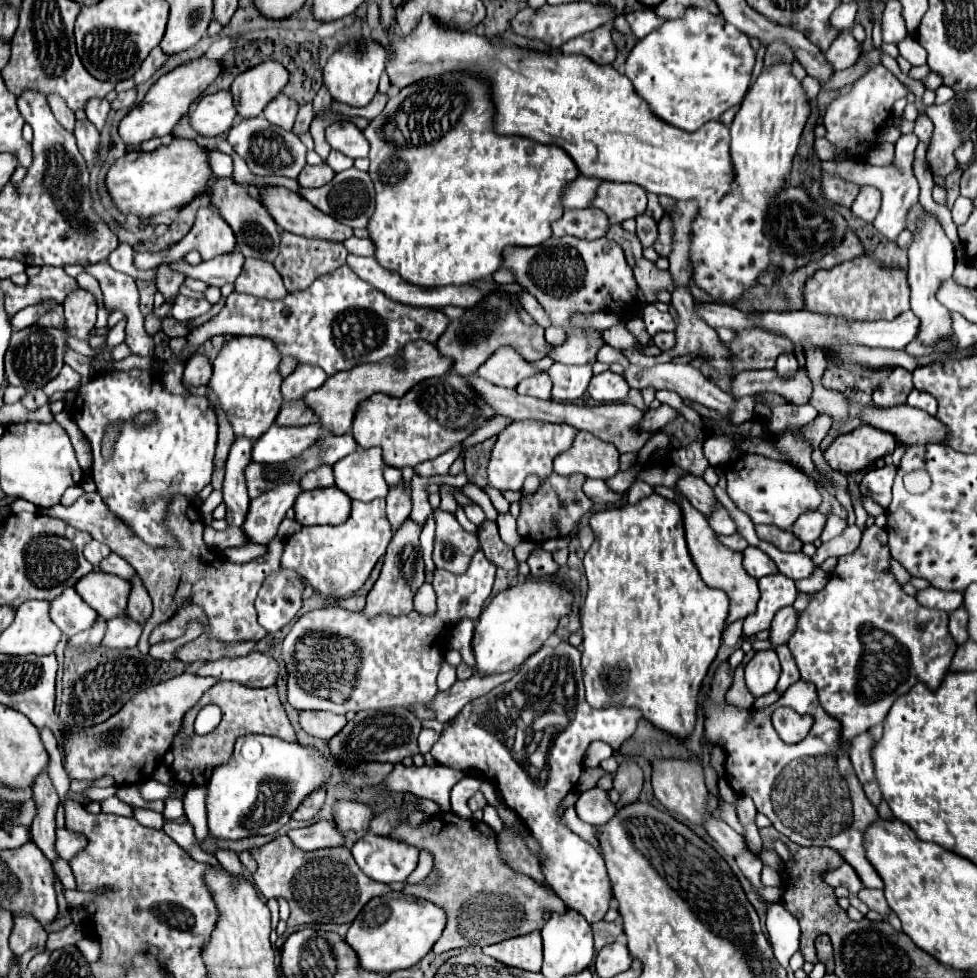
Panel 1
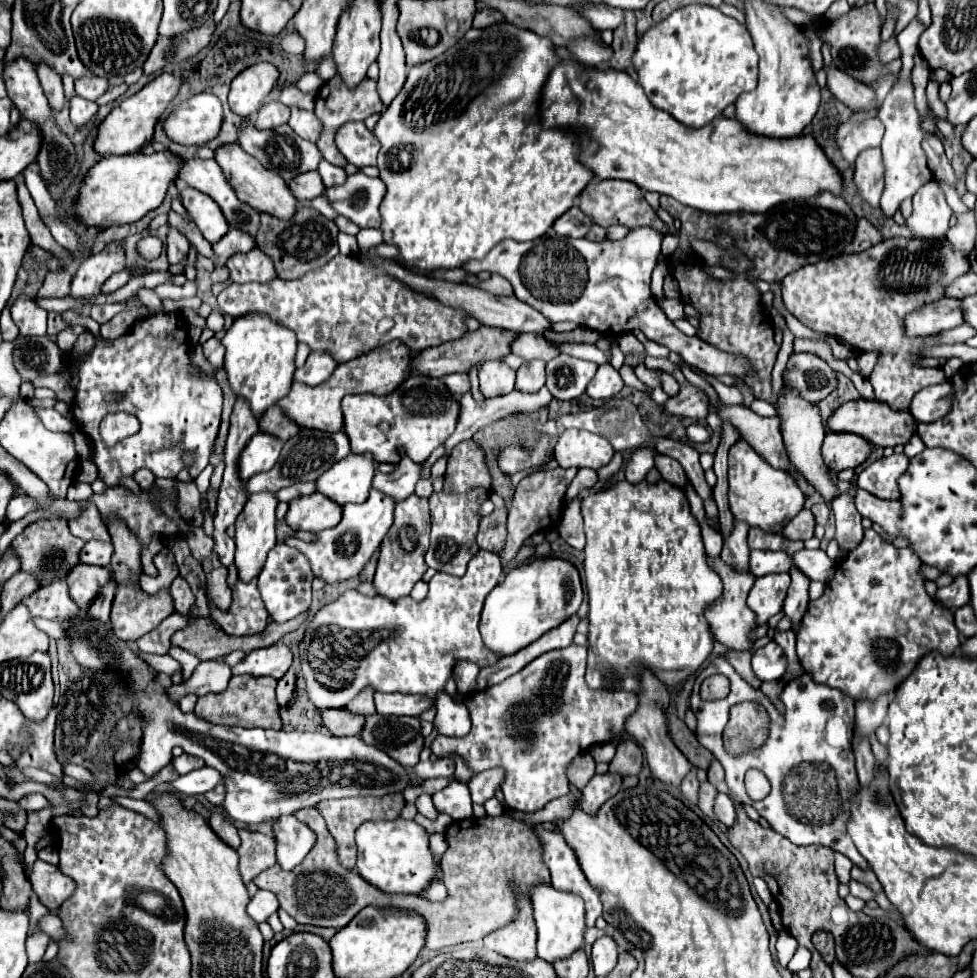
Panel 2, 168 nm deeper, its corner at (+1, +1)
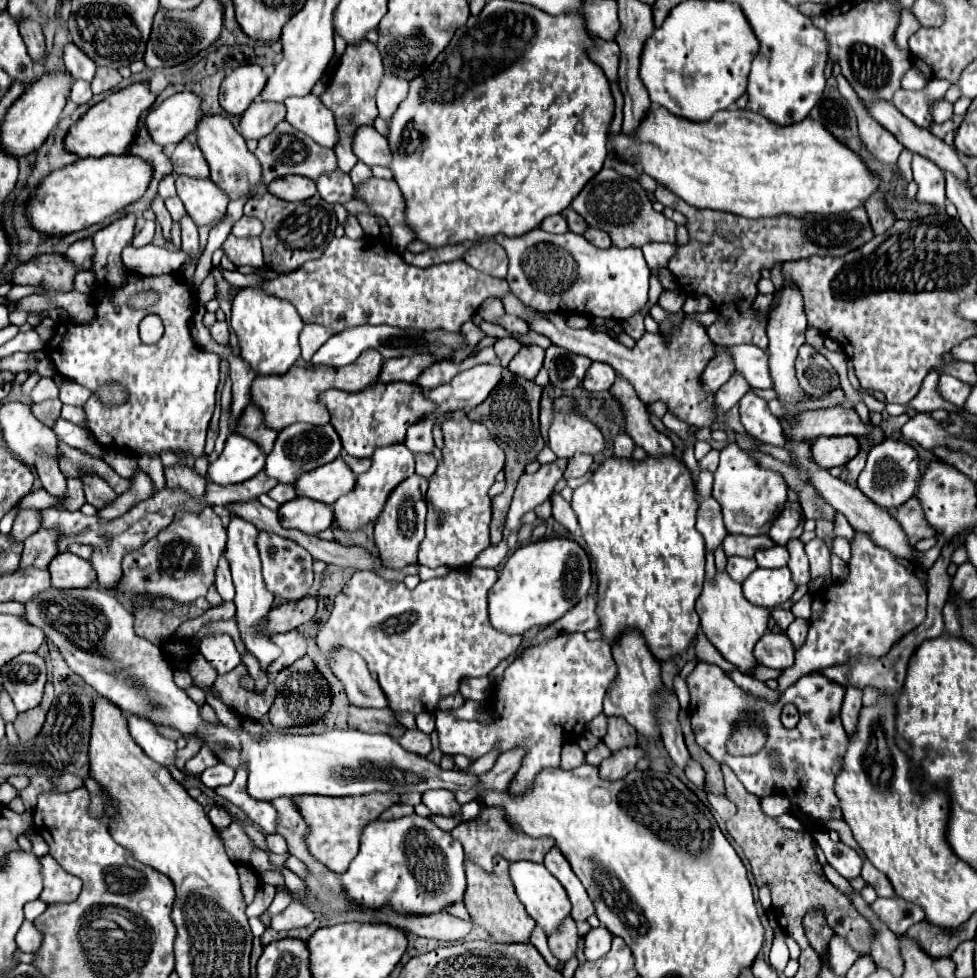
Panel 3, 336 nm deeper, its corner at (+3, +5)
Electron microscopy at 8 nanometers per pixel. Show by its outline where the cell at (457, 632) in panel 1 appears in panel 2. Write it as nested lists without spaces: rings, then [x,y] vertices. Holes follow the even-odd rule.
[[[458,661],[458,665],[454,667],[454,681],[458,685],[458,691],[466,697],[468,693],[474,693],[474,685],[476,685],[476,677],[478,677],[478,665],[474,665],[472,661]]]

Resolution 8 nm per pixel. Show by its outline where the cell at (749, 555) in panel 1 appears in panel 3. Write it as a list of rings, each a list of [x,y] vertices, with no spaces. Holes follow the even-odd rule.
[[[774,545],[772,549],[756,551],[754,559],[758,567],[784,567],[788,563],[788,549],[782,545]]]

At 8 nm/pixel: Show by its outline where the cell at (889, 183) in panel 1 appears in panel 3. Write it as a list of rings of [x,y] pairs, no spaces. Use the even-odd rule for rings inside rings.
[[[934,79],[920,91],[896,91],[892,103],[900,113],[904,113],[910,121],[914,121],[918,127],[928,129],[932,123],[930,115],[930,105],[938,99],[944,99],[944,93],[948,91],[950,83],[948,81],[938,81]]]

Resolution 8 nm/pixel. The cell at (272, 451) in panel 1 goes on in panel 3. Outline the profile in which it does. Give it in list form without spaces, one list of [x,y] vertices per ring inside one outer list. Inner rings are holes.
[[[232,433],[216,461],[208,465],[208,477],[218,485],[242,483],[264,469],[266,453],[250,439]]]

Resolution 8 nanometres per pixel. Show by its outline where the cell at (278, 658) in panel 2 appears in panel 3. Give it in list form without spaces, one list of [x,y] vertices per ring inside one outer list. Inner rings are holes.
[[[288,631],[288,633],[278,633],[272,637],[274,643],[282,649],[282,655],[268,667],[268,673],[278,673],[284,667],[292,665],[296,659],[306,655],[306,639],[300,631]]]

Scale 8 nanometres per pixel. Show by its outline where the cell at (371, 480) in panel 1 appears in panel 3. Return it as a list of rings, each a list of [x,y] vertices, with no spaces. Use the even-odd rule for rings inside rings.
[[[336,457],[336,461],[330,461],[320,469],[312,469],[312,473],[304,473],[304,477],[294,483],[294,489],[298,497],[308,497],[332,505],[340,495],[352,491],[354,485],[356,475],[342,457]]]

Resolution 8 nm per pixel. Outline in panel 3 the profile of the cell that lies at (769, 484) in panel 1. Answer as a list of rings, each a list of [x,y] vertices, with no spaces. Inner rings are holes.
[[[730,443],[720,451],[720,465],[714,471],[712,497],[722,507],[724,527],[732,535],[760,535],[762,529],[772,523],[778,511],[786,503],[788,487],[780,473],[760,469],[736,443]]]

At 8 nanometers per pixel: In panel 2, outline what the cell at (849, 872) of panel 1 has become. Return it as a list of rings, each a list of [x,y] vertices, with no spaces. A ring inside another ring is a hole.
[[[852,867],[852,879],[856,879],[856,881],[860,881],[860,883],[864,883],[864,885],[868,885],[872,891],[882,891],[882,885],[880,885],[880,881],[876,879],[876,875],[874,875],[874,871],[862,871],[860,867]]]

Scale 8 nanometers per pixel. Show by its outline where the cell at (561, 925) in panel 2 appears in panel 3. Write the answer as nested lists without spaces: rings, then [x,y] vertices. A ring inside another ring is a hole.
[[[512,861],[510,863],[510,881],[518,893],[518,899],[524,903],[528,915],[546,931],[552,933],[558,929],[562,919],[570,915],[570,901],[560,885],[560,881],[542,865],[542,863],[532,863],[532,861]]]

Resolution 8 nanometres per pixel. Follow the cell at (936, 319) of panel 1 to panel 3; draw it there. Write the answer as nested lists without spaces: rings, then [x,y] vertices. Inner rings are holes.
[[[914,153],[912,173],[914,173],[914,181],[918,183],[916,199],[922,201],[922,203],[944,205],[944,201],[946,201],[946,195],[944,195],[944,171],[936,163],[932,163],[926,157]]]

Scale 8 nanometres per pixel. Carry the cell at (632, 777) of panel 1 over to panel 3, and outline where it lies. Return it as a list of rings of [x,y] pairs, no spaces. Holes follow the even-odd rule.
[[[608,717],[608,731],[604,735],[604,743],[610,747],[610,751],[618,751],[622,747],[632,747],[636,745],[636,729],[628,725],[622,717]]]

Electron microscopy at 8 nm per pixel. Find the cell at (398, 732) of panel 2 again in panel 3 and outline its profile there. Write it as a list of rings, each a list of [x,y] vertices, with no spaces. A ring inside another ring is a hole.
[[[408,729],[406,735],[402,739],[398,739],[400,745],[404,745],[404,749],[416,753],[416,755],[428,755],[432,751],[432,741],[430,735],[422,733],[420,729]]]

